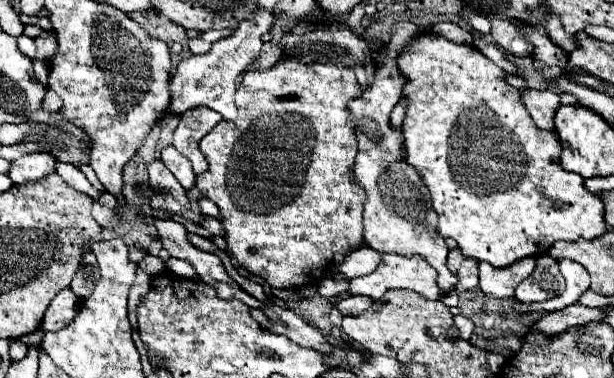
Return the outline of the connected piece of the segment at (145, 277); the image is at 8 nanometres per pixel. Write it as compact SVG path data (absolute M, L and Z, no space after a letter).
M137 267L135 283L133 283L131 295L129 295L129 321L131 321L131 327L135 329L135 335L139 335L137 333L137 305L141 303L141 297L149 291L149 285L151 285L151 275L145 273L141 267Z

